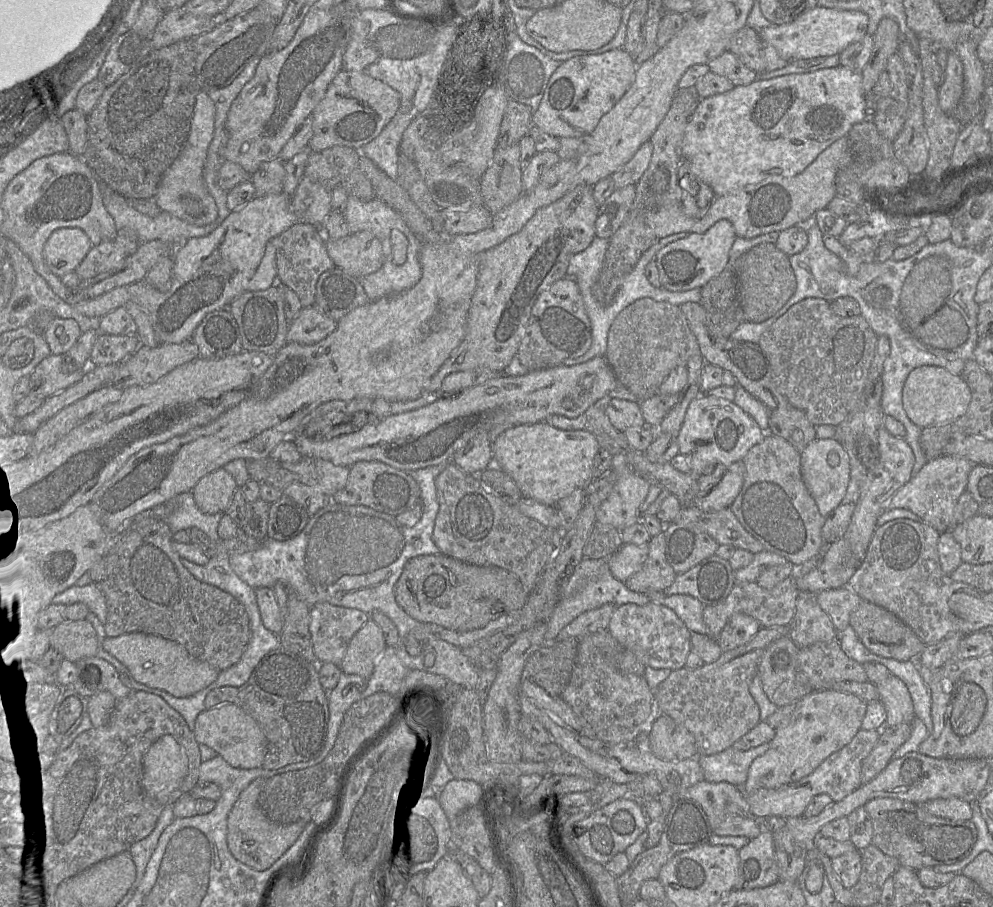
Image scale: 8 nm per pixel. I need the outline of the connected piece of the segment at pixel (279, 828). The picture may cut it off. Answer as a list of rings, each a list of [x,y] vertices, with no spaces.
[[[267,778],[254,779],[239,795],[227,820],[227,845],[232,855],[241,863],[256,870],[270,868],[299,838],[308,823],[278,824],[262,812],[258,798]]]

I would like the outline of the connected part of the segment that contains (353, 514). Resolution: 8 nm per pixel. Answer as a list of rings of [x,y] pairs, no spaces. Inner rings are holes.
[[[442,464],[406,472],[418,483],[421,491],[420,502],[423,505],[421,519],[412,527],[401,526],[395,517],[366,506],[347,506],[330,501],[310,517],[305,528],[294,538],[278,541],[266,537],[254,550],[230,554],[230,566],[234,573],[249,586],[272,588],[276,583],[282,583],[310,607],[319,602],[327,602],[336,606],[362,610],[369,615],[374,610],[381,611],[396,625],[399,633],[397,645],[403,646],[410,632],[423,623],[410,617],[397,604],[394,586],[408,560],[420,555],[441,553],[433,542],[433,530],[439,511],[435,480],[446,466],[447,464]]]

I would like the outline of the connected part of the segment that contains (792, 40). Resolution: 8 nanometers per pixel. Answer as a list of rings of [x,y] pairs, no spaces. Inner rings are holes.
[[[818,5],[791,23],[764,28],[759,37],[761,41],[774,46],[783,59],[791,62],[839,55],[851,44],[862,40],[867,28],[868,16],[861,11],[837,10]]]

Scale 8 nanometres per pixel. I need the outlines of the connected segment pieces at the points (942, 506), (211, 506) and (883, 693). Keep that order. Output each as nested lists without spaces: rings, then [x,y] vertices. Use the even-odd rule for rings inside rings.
[[[942,455],[929,460],[888,501],[886,510],[904,508],[917,514],[923,522],[938,532],[951,531],[954,527],[954,509],[960,495],[967,490],[971,469],[975,465],[966,458]]]
[[[222,467],[203,476],[191,493],[201,512],[225,513],[237,487],[233,477]]]
[[[891,674],[887,679],[874,684],[879,692],[879,701],[887,713],[885,725],[912,724],[916,715],[911,695],[904,682]]]

